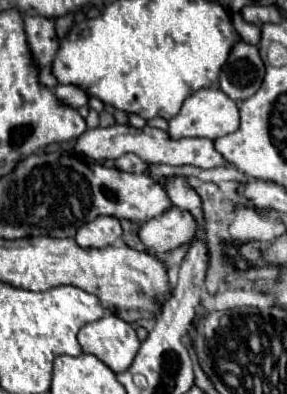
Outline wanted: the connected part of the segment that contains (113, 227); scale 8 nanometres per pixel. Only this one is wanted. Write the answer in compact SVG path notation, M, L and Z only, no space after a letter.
M97 216L89 224L83 224L77 230L77 244L81 248L105 248L121 240L121 224L113 216Z

